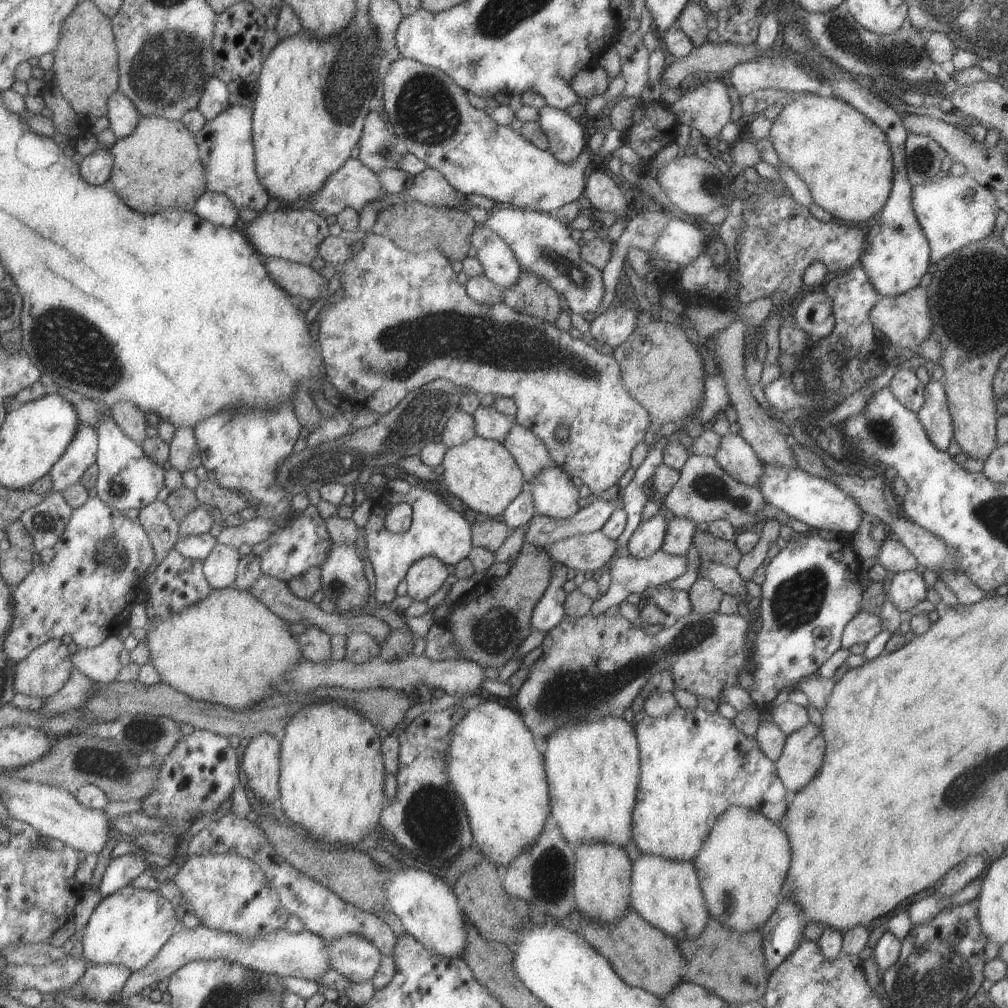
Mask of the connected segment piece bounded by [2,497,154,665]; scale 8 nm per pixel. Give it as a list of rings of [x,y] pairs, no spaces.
[[[89,497],[85,504],[72,509],[63,534],[52,548],[52,560],[34,566],[11,591],[14,623],[5,635],[2,656],[14,665],[25,659],[35,647],[51,639],[60,639],[63,634],[69,634],[76,646],[81,648],[94,647],[108,636],[117,635],[127,624],[135,597],[143,593],[148,569],[154,561],[151,543],[137,518],[123,516],[97,497]]]

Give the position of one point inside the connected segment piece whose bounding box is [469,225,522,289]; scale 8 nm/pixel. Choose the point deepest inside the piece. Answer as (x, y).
(499, 265)

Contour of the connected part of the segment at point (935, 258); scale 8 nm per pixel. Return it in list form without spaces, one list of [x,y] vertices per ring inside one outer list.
[[[940,173],[936,178],[911,187],[914,215],[926,236],[930,248],[930,262],[939,262],[947,254],[995,234],[997,204],[990,188],[975,182],[967,174],[954,177]]]

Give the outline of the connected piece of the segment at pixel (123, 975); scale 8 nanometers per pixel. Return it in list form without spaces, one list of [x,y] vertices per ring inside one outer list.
[[[89,964],[79,978],[82,994],[87,999],[111,1003],[130,974],[130,970],[120,964]]]

